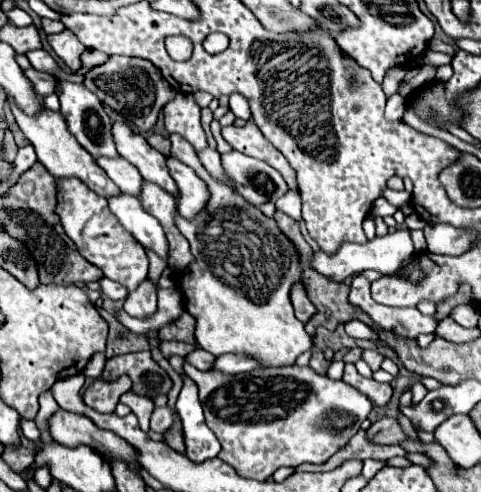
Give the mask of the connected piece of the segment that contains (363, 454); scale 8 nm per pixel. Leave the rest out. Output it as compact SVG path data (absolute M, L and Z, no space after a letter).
M360 430L348 444L346 448L342 448L340 452L336 452L330 460L326 460L324 464L300 464L294 470L300 472L328 472L334 470L336 466L344 464L346 460L366 460L366 458L374 458L374 460L390 460L394 456L406 456L406 450L400 446L380 446L380 444L372 444L364 430Z

